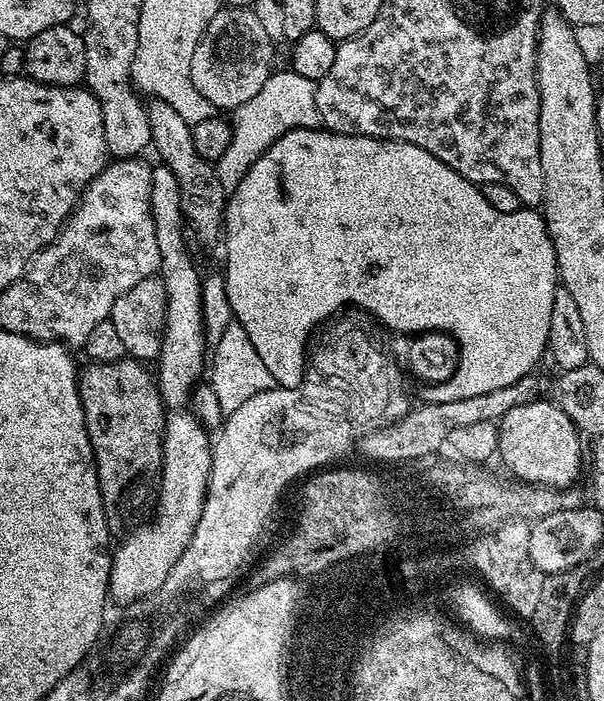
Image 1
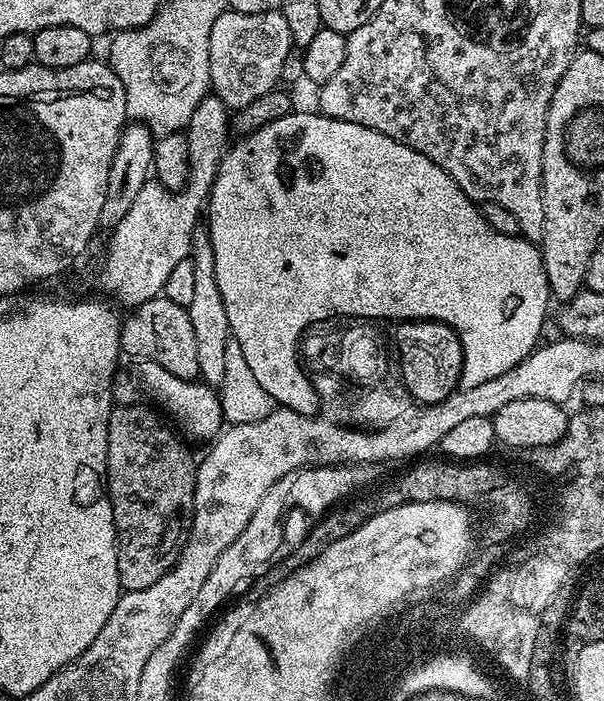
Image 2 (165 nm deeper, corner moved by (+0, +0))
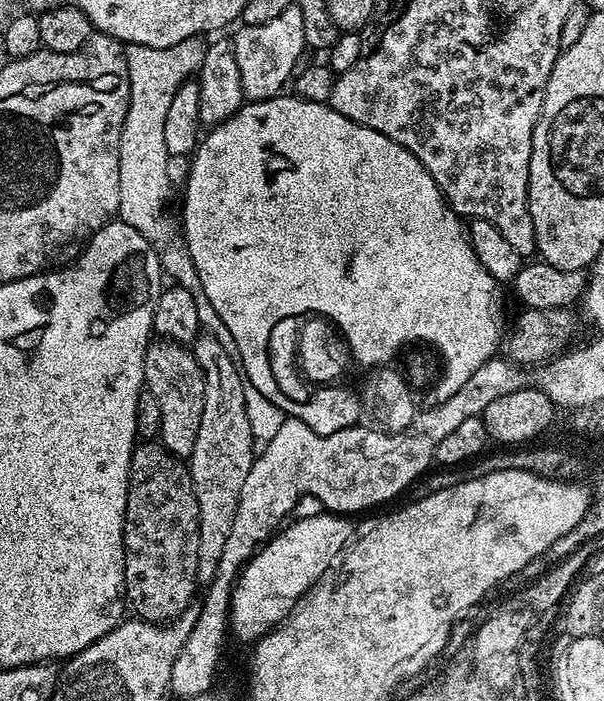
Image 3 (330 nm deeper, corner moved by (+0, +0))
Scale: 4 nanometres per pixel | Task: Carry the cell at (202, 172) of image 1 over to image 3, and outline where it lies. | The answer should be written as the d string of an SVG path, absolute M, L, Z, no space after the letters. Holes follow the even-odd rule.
M201 334L194 341L194 351L198 366L202 366L202 374L206 382L206 398L202 406L202 426L198 426L198 438L194 438L194 450L190 457L190 471L194 494L198 498L198 574L197 581L206 586L214 578L218 570L218 558L226 546L226 537L230 534L230 526L234 522L234 514L238 510L238 498L242 485L246 482L246 474L250 474L250 466L254 459L254 441L250 434L250 422L246 418L246 394L242 394L245 379L237 361L222 350L222 342L218 342L215 334Z

